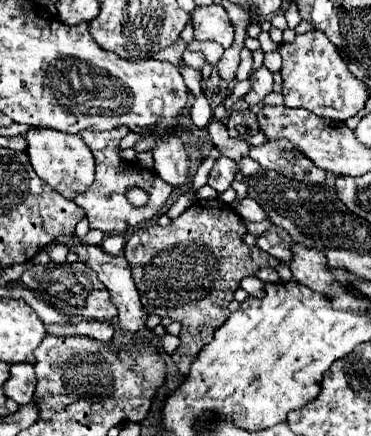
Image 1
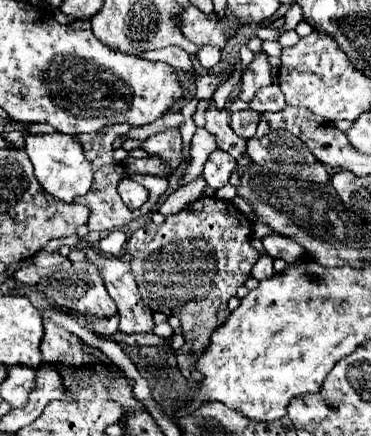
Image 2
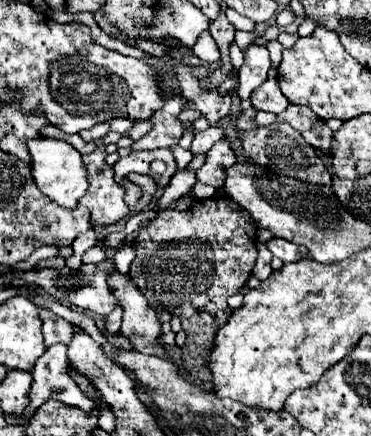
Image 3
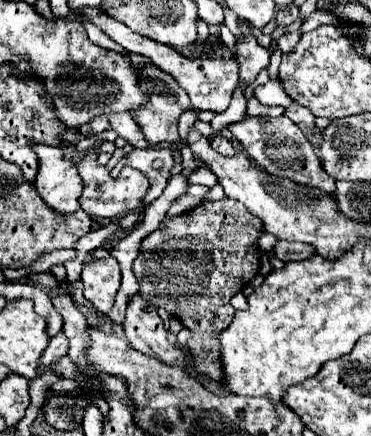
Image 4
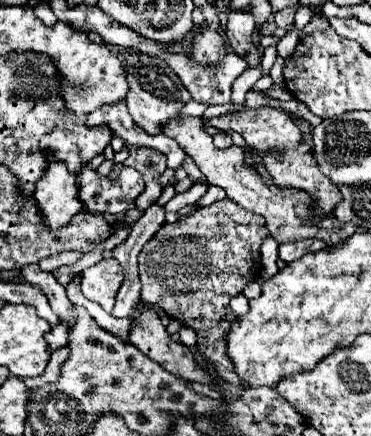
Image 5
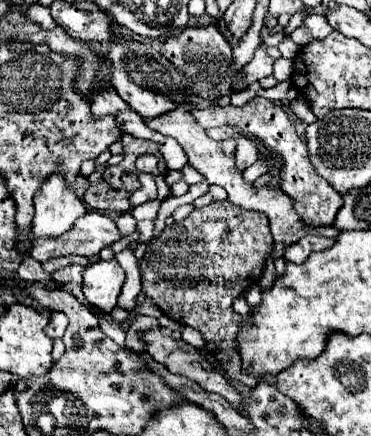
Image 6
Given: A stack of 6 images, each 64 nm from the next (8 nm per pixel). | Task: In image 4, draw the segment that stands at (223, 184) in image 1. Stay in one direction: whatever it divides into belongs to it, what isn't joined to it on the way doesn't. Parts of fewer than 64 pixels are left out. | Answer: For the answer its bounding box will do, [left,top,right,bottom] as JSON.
[190,136,236,188]

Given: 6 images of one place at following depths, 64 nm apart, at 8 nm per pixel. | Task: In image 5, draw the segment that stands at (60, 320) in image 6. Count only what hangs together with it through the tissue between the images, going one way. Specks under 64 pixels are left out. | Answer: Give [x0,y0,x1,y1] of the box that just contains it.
[46,324,68,352]

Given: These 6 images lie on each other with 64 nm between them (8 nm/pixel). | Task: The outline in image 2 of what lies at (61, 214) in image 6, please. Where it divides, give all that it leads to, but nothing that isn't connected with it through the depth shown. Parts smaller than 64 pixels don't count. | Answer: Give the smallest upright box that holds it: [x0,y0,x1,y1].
[24,134,92,202]

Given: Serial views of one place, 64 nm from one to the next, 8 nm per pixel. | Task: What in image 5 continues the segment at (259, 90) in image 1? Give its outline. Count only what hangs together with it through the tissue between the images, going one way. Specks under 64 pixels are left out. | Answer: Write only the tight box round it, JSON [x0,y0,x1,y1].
[226,12,262,68]

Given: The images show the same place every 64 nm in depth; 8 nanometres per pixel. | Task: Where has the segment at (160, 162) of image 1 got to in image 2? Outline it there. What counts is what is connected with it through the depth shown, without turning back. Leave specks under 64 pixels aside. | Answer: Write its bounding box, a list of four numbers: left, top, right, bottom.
[142,128,182,178]

